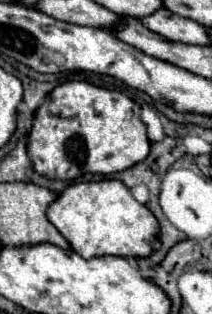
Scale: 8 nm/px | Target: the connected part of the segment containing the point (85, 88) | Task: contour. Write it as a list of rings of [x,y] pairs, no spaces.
[[[68,81],[58,85],[46,95],[44,103],[34,113],[34,123],[28,133],[28,155],[34,163],[34,171],[50,179],[74,181],[86,173],[110,175],[124,171],[148,157],[150,139],[146,125],[140,119],[140,107],[118,91],[108,91],[86,81]]]

